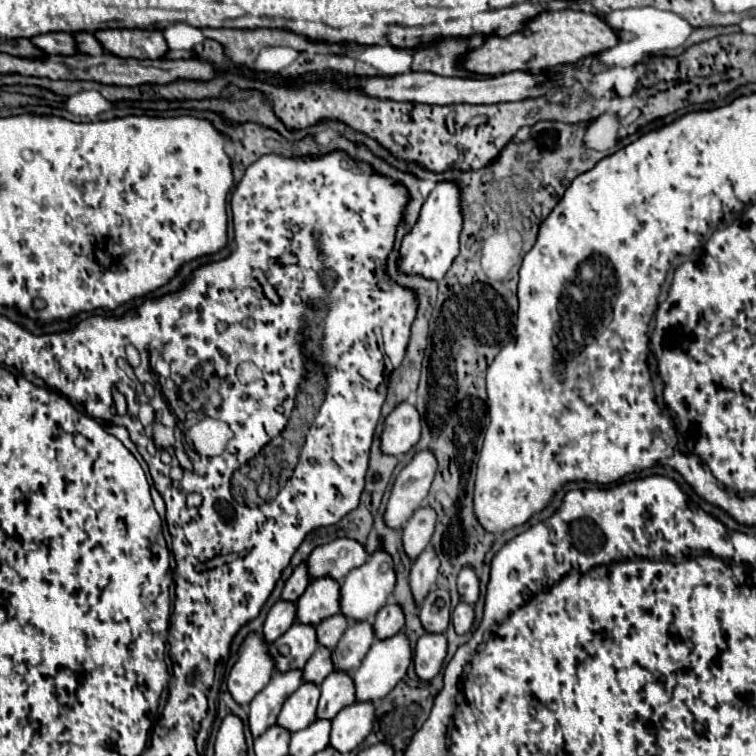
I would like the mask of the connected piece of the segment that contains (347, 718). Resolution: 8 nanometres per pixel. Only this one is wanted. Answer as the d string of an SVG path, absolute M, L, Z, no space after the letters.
M352 703L344 707L332 719L330 745L340 753L348 753L354 747L358 747L370 735L374 715L376 715L374 703Z

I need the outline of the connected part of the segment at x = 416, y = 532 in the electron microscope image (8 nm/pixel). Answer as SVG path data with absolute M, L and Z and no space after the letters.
M422 505L412 513L412 519L408 519L408 523L404 525L402 535L404 551L408 553L410 559L418 557L422 549L430 543L434 527L436 527L436 513L432 511L432 507Z

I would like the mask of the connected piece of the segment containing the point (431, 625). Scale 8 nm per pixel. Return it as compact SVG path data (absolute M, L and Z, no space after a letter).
M436 587L420 605L420 621L430 633L444 633L450 625L450 595Z

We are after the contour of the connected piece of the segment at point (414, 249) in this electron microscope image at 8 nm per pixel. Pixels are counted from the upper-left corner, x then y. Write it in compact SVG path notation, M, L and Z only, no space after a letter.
M440 181L428 195L426 203L422 205L418 223L414 229L404 237L400 247L400 269L404 273L420 273L428 279L440 281L446 271L450 269L452 261L458 255L458 237L462 231L462 199L460 187L454 181Z

